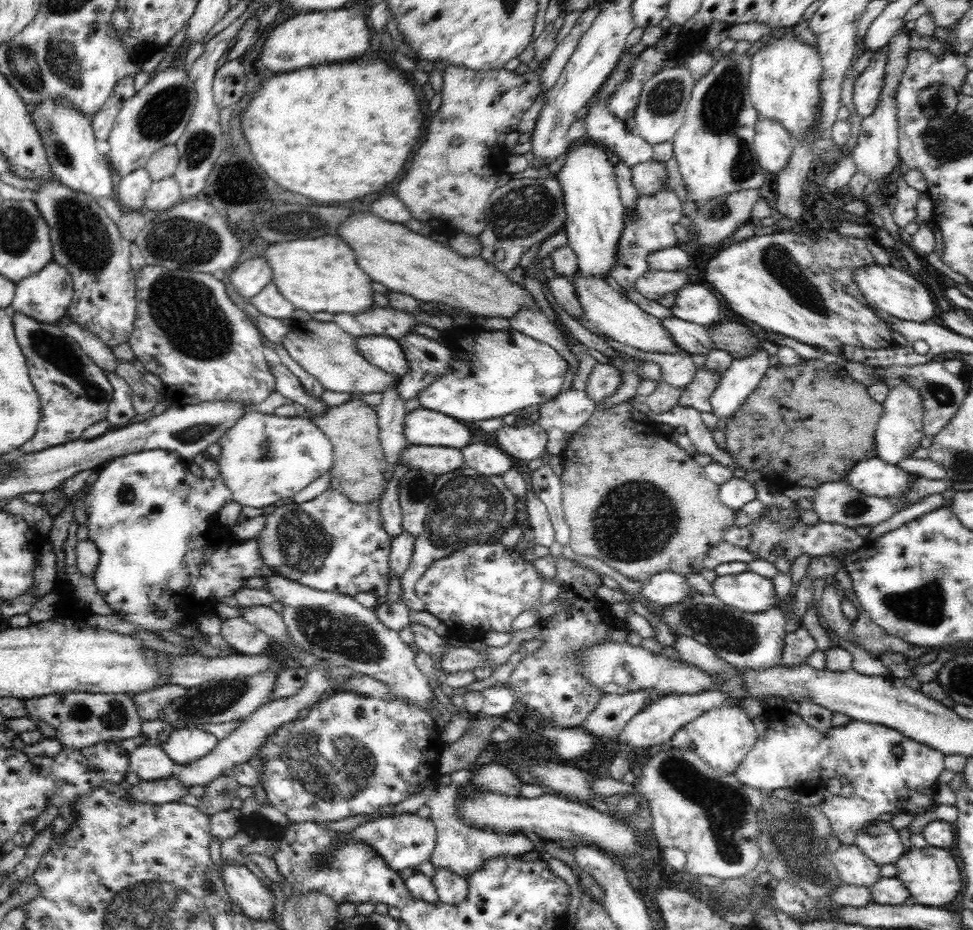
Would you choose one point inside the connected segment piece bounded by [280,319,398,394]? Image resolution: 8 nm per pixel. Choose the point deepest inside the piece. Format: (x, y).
(321, 348)

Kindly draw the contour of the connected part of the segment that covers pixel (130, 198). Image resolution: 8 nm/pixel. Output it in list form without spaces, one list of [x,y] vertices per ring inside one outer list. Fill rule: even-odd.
[[[139,168],[121,178],[118,184],[118,196],[115,200],[119,208],[124,212],[142,211],[151,183],[148,171],[144,168]]]

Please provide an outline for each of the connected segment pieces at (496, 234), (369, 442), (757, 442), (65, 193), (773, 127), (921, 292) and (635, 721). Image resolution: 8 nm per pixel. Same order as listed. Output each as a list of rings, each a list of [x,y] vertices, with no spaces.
[[[555,177],[550,178],[522,178],[510,179],[504,186],[496,187],[487,200],[485,213],[485,225],[477,236],[480,241],[480,257],[487,266],[497,272],[508,275],[519,266],[520,256],[524,254],[536,242],[547,239],[564,228],[564,199],[562,191]]]
[[[352,399],[346,404],[329,407],[326,412],[311,419],[330,440],[333,448],[333,464],[330,468],[330,490],[342,494],[353,504],[376,504],[386,494],[385,473],[390,466],[385,458],[376,411],[362,403],[360,399]]]
[[[803,359],[802,362],[794,364],[794,366],[782,365],[781,363],[768,366],[764,372],[758,386],[754,388],[746,400],[738,406],[738,410],[732,412],[732,416],[725,419],[724,435],[726,438],[724,449],[730,453],[732,459],[742,466],[746,472],[759,472],[767,484],[772,487],[778,487],[778,490],[790,489],[794,486],[802,486],[802,488],[818,489],[820,485],[835,481],[841,481],[847,476],[850,468],[853,468],[860,460],[870,459],[874,457],[874,428],[878,424],[878,418],[882,414],[882,405],[870,395],[864,384],[856,382],[843,366],[832,363],[832,360],[821,359]]]
[[[51,181],[29,194],[50,227],[53,262],[73,276],[73,297],[68,306],[70,318],[89,328],[109,347],[126,342],[133,332],[136,287],[130,265],[130,241],[118,235],[116,223],[102,207],[82,192]]]
[[[759,119],[755,125],[754,148],[765,172],[778,172],[786,166],[792,152],[791,137],[780,122]]]
[[[869,265],[854,272],[854,280],[865,296],[866,302],[882,312],[888,312],[893,317],[915,323],[929,323],[939,312],[934,295],[914,278],[915,274],[904,272],[893,265]]]
[[[716,689],[700,694],[670,695],[652,699],[638,714],[635,714],[619,734],[618,744],[629,744],[632,748],[646,748],[670,740],[678,730],[698,718],[703,712],[724,706],[740,705],[739,698],[728,696]]]

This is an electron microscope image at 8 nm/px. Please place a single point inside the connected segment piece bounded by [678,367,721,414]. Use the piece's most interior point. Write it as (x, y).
(696, 394)

